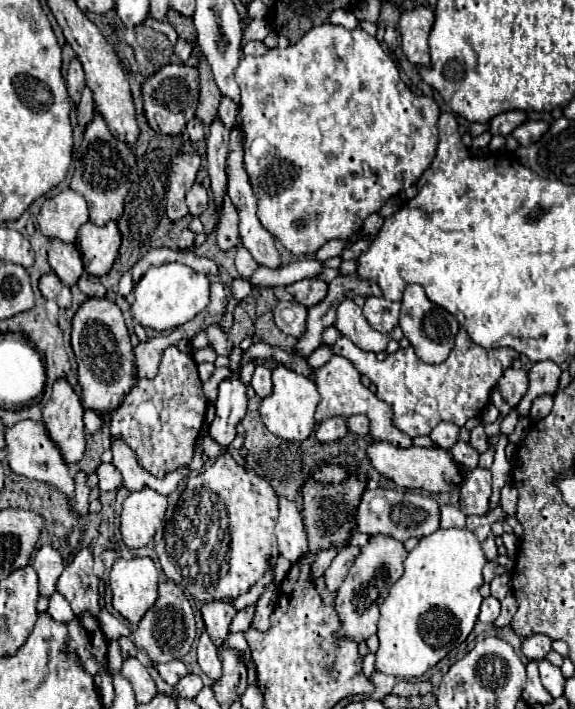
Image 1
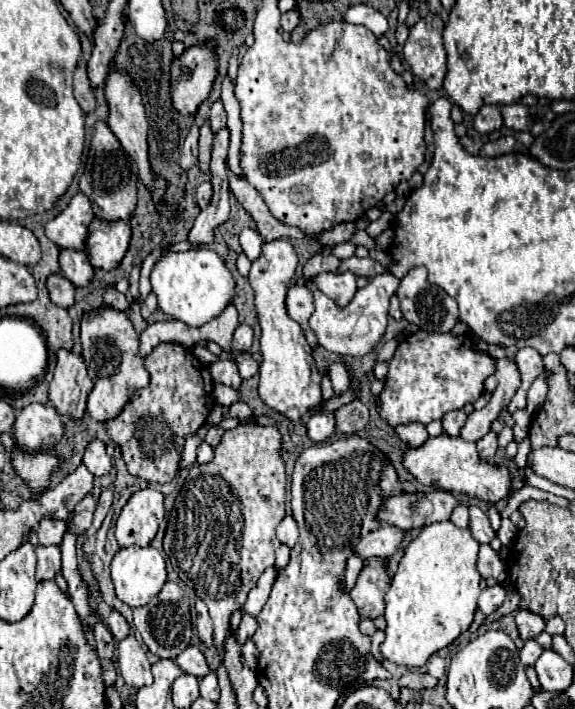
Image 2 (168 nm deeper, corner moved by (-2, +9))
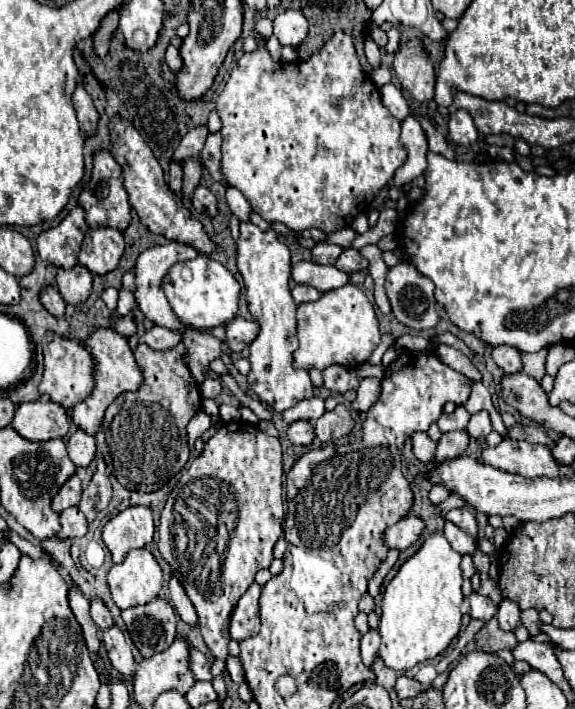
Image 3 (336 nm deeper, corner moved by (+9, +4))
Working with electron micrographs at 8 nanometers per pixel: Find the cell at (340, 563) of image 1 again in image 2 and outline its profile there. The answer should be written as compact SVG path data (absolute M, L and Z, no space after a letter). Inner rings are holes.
M383 524L377 530L365 534L359 544L355 546L353 554L359 554L361 558L367 556L393 556L401 538L403 538L403 530L391 526L391 524Z

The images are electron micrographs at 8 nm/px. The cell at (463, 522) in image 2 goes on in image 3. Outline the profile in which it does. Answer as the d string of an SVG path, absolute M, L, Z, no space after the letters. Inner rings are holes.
M446 521L444 537L448 539L450 547L460 555L472 555L472 551L476 551L476 539L472 539L472 535L468 535L466 531L460 531L460 527L450 521Z

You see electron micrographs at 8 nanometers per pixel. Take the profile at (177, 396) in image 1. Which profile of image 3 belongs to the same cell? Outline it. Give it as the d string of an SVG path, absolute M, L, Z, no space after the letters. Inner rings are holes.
M140 343L134 357L144 373L144 383L134 393L118 395L106 409L104 441L96 441L98 453L102 453L116 481L130 491L158 491L180 473L190 457L186 425L200 411L202 397L184 363L184 353L188 353L184 343L168 351L154 351Z

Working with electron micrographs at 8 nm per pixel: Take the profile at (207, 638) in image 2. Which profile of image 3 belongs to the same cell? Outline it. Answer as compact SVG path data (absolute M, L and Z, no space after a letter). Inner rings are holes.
M172 575L168 585L170 585L170 601L172 601L176 613L178 613L188 625L196 625L196 623L198 623L198 615L196 615L196 609L194 609L192 601L188 599L188 595L186 595L182 583Z

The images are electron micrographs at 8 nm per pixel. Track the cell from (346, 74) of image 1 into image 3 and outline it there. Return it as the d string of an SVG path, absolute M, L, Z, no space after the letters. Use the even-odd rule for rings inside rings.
M336 33L316 55L312 55L308 61L302 61L302 63L274 61L270 57L270 53L266 51L266 47L260 47L254 53L242 55L236 61L236 65L224 85L224 91L216 99L216 111L222 119L222 129L220 129L220 133L222 133L222 175L224 175L226 183L240 189L244 193L244 197L252 203L252 209L264 221L280 221L294 231L318 227L324 233L334 233L338 229L350 227L354 217L368 209L368 205L378 197L382 187L392 179L394 171L406 161L406 149L400 143L400 121L388 113L388 109L382 105L378 87L372 83L372 79L368 79L362 73L352 37L346 33Z

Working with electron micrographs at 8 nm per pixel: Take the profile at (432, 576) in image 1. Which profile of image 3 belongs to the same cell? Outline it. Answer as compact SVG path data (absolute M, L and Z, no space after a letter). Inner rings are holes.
M442 533L430 535L420 551L412 555L384 589L380 617L380 657L390 669L412 669L414 665L438 657L458 635L462 623L462 571L456 553Z

